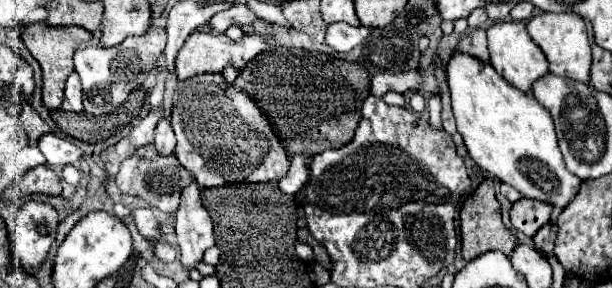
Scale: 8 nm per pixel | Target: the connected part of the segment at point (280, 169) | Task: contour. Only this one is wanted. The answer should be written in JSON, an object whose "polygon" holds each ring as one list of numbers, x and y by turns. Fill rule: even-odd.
{"polygon":[[221,73,199,75,179,81,175,87,171,125,177,135,175,155,179,163,191,171,201,187,279,181,289,171,285,149,257,105,243,91,225,85,221,77]]}

